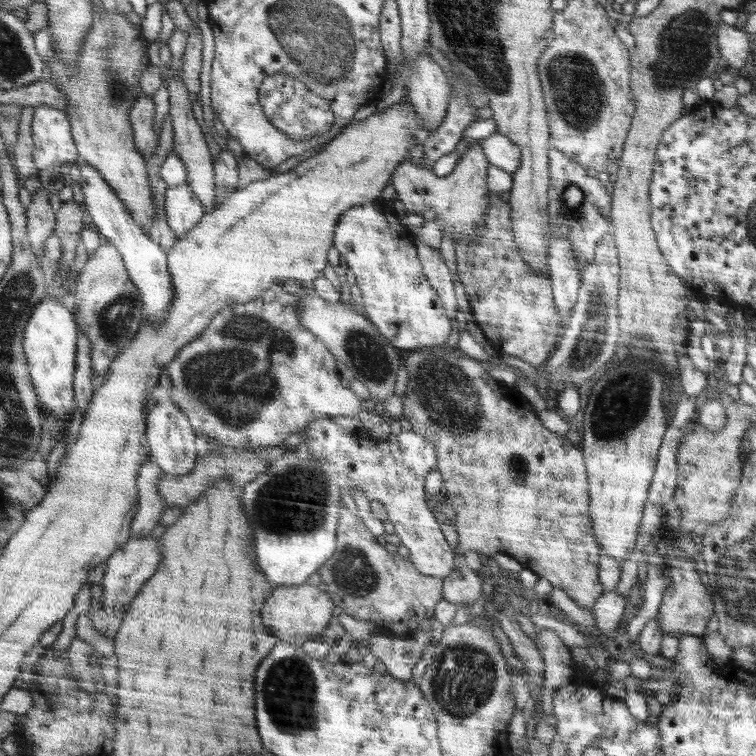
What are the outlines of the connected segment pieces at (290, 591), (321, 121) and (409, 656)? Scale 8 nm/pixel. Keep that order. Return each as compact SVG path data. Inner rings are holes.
M302 583L276 588L270 600L266 600L266 612L262 612L262 616L266 616L266 626L272 628L270 631L274 636L280 637L282 641L301 645L318 638L318 634L325 631L330 618L333 617L333 608L334 601L326 591L321 591L317 586Z
M281 72L262 84L262 108L266 108L270 122L292 140L308 140L328 133L335 119L327 100L308 90L302 81Z
M372 636L371 654L384 663L388 673L399 680L412 681L413 670L422 657L426 642L416 636L412 640L386 636Z

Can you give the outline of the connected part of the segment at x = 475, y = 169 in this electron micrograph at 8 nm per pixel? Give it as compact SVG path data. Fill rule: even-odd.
M474 143L460 155L456 168L447 176L438 177L431 168L420 168L414 161L406 160L394 170L393 179L389 182L398 195L397 203L404 206L406 213L434 212L435 221L440 221L442 238L450 237L454 247L462 240L468 244L472 244L472 240L480 240L480 228L484 226L483 220L490 208L488 172L491 165L485 150L480 143Z

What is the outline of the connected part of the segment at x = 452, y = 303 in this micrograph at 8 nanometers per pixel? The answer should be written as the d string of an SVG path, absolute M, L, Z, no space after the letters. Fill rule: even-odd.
M413 229L414 240L416 240L416 248L418 248L418 259L422 263L422 271L424 277L428 279L431 287L436 290L438 300L441 301L442 308L446 312L446 316L456 318L457 300L454 293L454 285L452 285L452 276L440 251L436 251L425 243L419 241L418 229Z

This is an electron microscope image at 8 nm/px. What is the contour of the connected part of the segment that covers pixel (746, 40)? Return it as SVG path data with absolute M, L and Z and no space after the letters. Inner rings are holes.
M722 23L718 27L718 48L725 65L743 71L748 54L752 54L752 39L740 28Z

